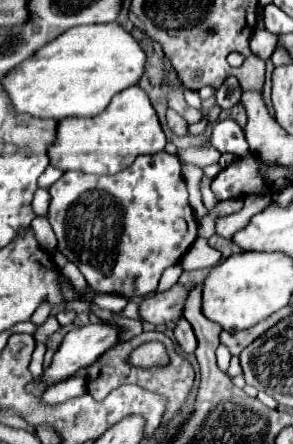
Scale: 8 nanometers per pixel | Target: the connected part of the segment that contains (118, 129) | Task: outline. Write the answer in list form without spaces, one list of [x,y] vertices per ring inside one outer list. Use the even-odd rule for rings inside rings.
[[[133,85],[115,95],[105,111],[95,117],[69,117],[59,121],[55,143],[51,143],[47,155],[51,159],[51,165],[59,167],[61,171],[79,169],[85,173],[115,175],[131,167],[131,163],[139,155],[159,153],[165,149],[165,145],[165,133],[159,125],[157,113],[151,107],[147,93],[141,87]]]

